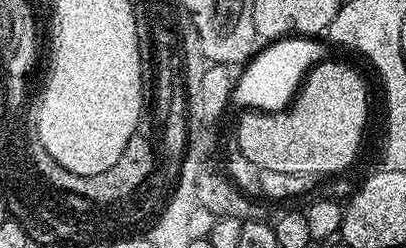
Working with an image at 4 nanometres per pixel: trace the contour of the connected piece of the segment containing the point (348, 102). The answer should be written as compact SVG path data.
M351 61L327 63L312 73L309 93L294 112L246 115L241 140L249 151L248 159L272 172L296 174L316 182L354 175L352 172L365 160L369 139L375 136L375 104L369 101L365 80Z

